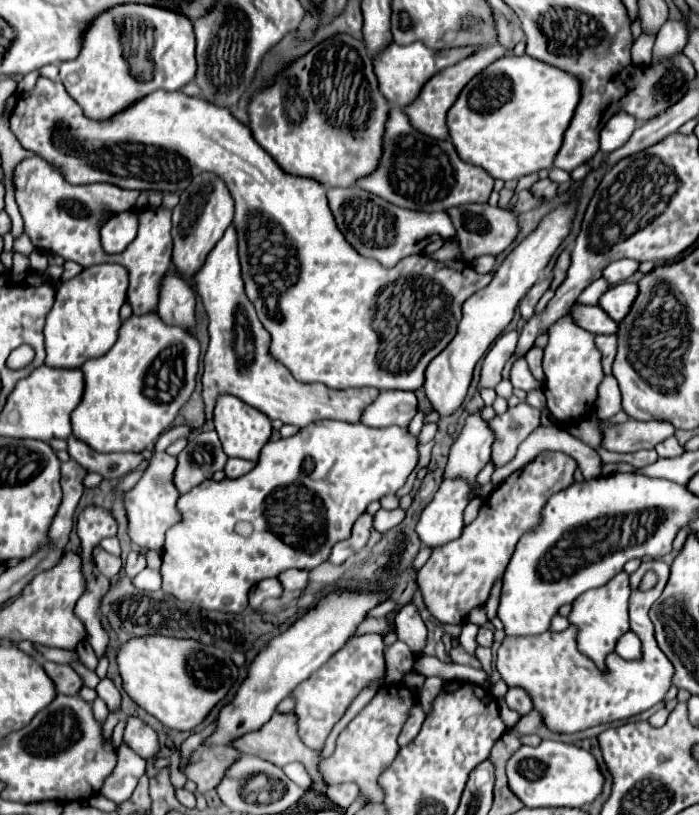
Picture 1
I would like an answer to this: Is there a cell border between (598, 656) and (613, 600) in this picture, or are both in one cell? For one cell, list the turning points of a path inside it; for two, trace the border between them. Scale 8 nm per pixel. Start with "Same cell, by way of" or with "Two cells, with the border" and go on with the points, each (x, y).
Same cell, by way of (598, 655)

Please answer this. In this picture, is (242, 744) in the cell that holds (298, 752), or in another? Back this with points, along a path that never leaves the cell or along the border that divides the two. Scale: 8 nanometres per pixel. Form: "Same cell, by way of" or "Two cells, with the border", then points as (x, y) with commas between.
Same cell, by way of (270, 745)

